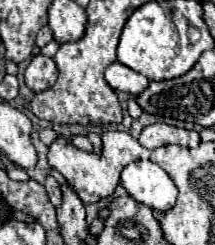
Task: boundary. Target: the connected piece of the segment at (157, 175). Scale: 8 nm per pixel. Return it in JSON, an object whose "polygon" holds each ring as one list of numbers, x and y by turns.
{"polygon":[[134,161,124,167,122,175,124,189,138,201,152,207,158,213,166,213,174,207,178,189,170,175,152,161]]}

